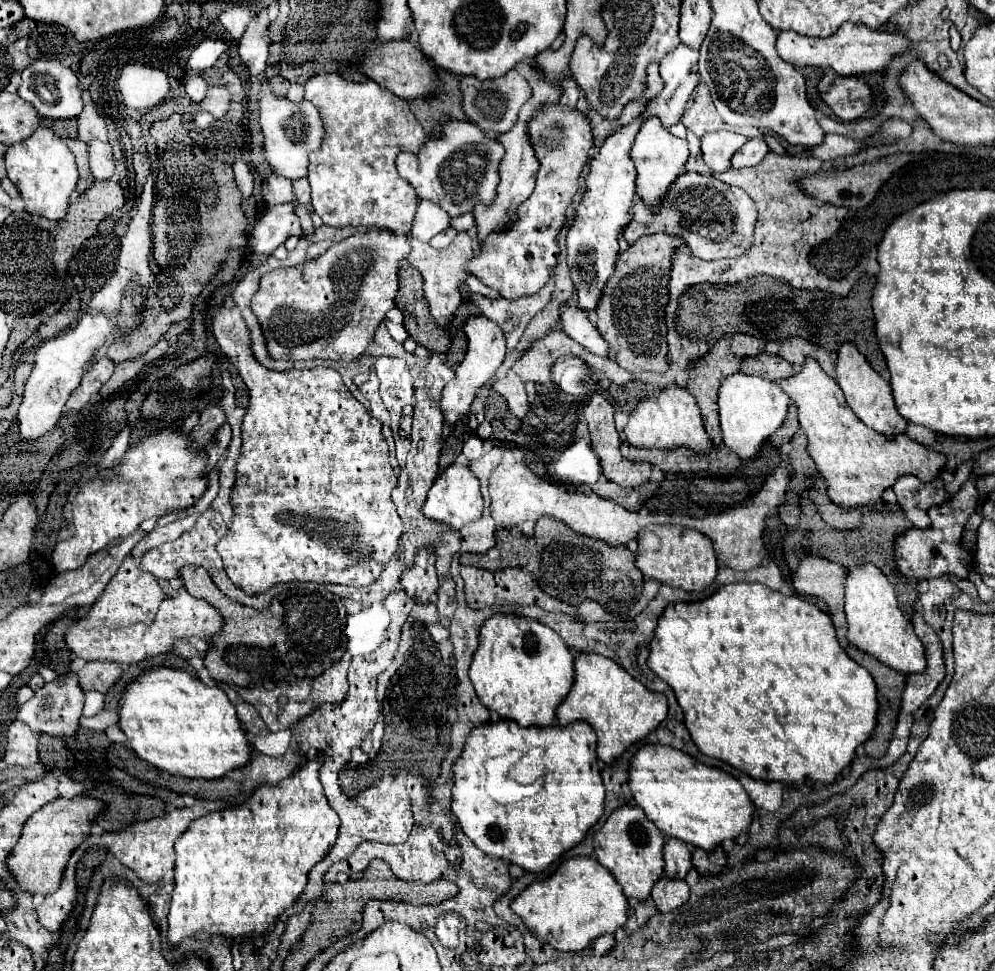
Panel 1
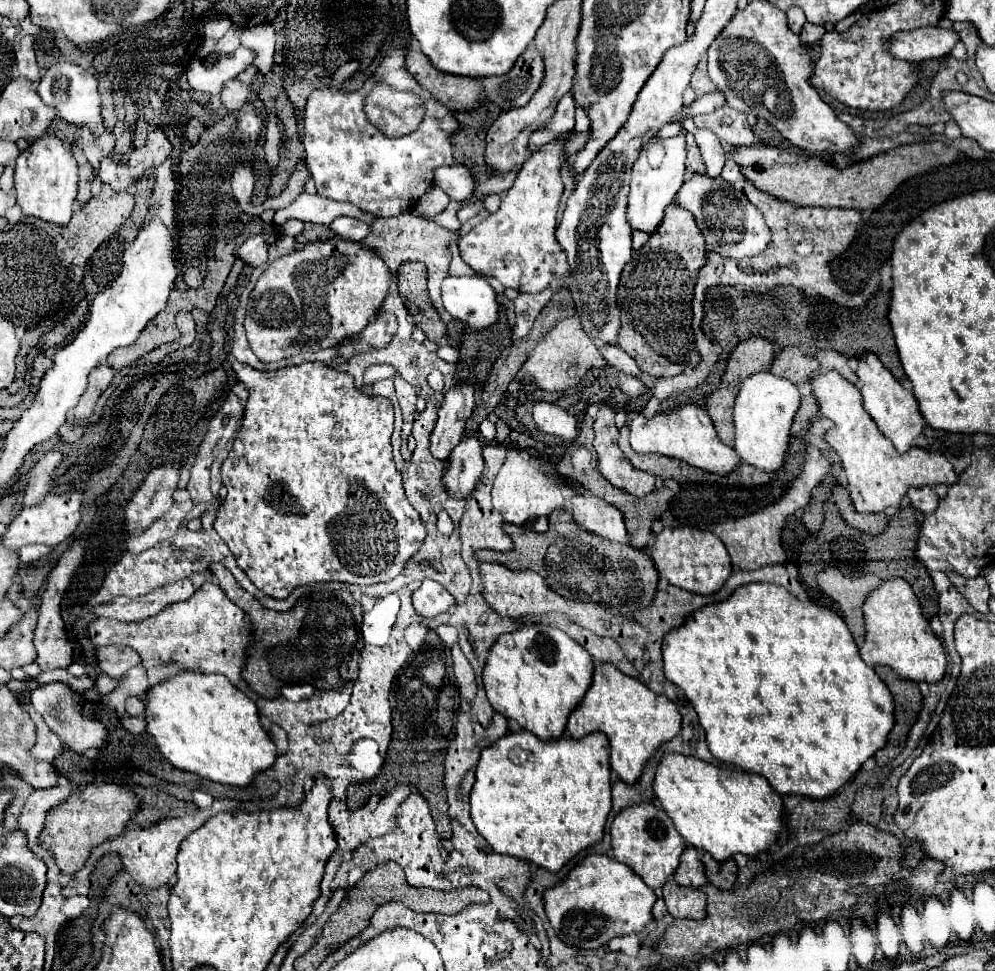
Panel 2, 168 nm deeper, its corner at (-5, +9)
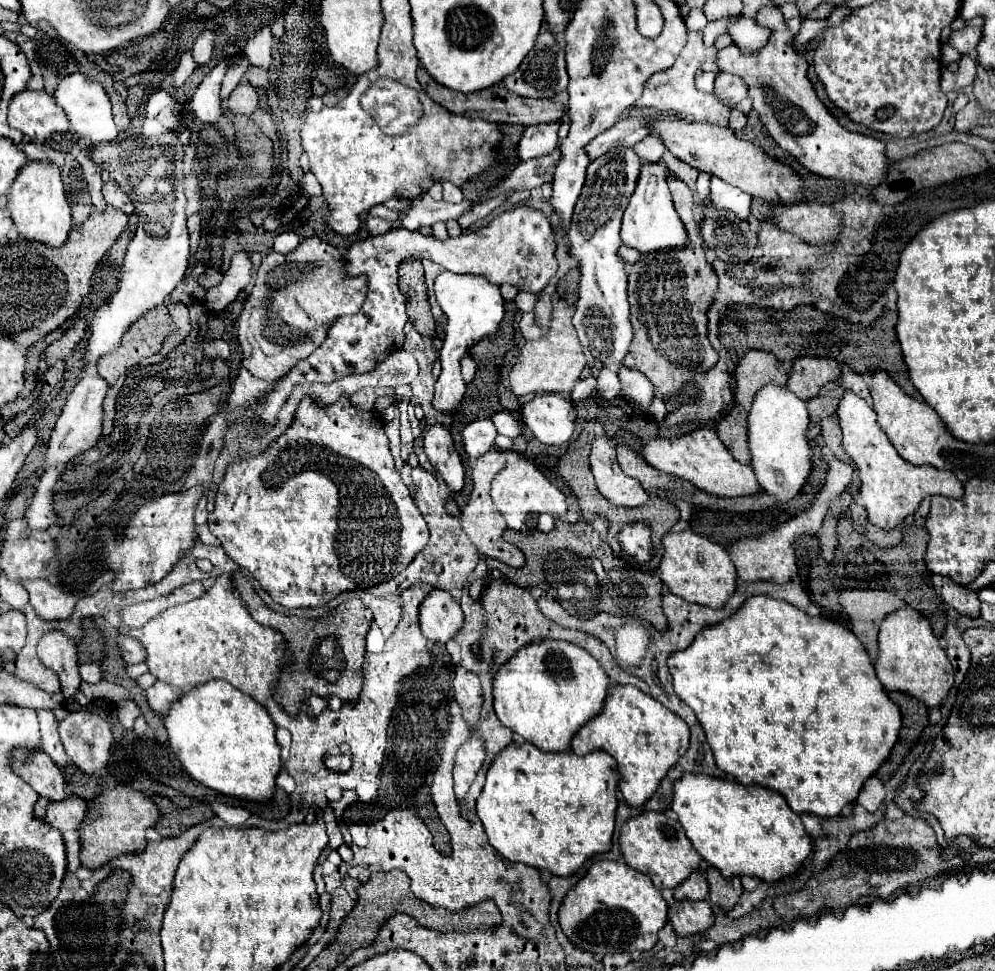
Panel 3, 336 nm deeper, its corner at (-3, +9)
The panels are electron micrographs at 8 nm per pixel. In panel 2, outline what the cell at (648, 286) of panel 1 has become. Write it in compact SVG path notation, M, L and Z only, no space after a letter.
M673 201L665 213L663 225L651 235L645 247L633 253L633 259L621 273L619 307L623 313L623 329L619 333L619 347L637 361L643 373L673 377L701 363L691 331L691 317L685 315L679 321L679 281L697 281L697 271L705 263L705 239L695 217Z

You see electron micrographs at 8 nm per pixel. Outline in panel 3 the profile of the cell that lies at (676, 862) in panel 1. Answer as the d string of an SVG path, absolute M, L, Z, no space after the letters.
M693 871L693 875L689 875L685 881L681 881L673 889L673 895L675 895L677 901L681 901L681 899L701 901L701 899L707 897L707 893L709 893L709 887L707 887L703 871Z

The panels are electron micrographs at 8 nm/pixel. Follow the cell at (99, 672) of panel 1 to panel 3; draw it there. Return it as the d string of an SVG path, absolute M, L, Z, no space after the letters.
M137 639L119 641L119 649L121 649L121 659L125 661L125 665L145 661L145 649L141 647L141 643Z

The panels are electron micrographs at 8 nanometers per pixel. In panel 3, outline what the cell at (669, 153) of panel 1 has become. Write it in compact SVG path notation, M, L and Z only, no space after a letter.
M663 161L643 163L635 193L625 209L623 225L621 225L621 239L625 245L635 247L641 253L683 247L687 243L687 233L671 203L671 193L669 193L669 185L667 185L669 175L671 175L671 171L667 169L667 165Z

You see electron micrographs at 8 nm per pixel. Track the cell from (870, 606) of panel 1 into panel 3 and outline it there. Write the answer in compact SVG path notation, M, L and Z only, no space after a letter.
M909 605L889 613L889 617L881 621L875 673L885 689L909 693L927 707L941 705L953 685L953 667L943 647L939 647L929 621Z

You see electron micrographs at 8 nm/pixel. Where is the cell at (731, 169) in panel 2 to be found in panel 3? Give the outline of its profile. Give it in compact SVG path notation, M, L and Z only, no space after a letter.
M719 177L711 179L711 201L719 209L733 211L739 219L747 219L751 213L751 197Z

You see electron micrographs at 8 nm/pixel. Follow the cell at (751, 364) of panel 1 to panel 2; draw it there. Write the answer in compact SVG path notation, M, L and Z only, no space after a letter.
M787 347L775 357L771 373L799 385L811 381L819 373L819 369L821 363L809 351L803 351L799 347Z

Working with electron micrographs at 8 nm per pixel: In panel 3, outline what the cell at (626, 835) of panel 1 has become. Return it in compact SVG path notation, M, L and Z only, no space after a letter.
M665 809L661 813L659 811L643 811L641 815L627 819L621 827L619 845L621 845L623 861L629 867L649 875L657 889L677 887L683 879L689 877L689 873L697 871L699 863L701 863L699 853L693 849L681 823L677 821L677 815L671 809Z

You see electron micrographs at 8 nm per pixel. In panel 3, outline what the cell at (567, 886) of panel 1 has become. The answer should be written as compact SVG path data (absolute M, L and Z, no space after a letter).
M595 861L587 875L567 891L559 907L559 923L567 939L589 953L645 951L657 941L657 931L667 923L667 903L651 879L623 861Z

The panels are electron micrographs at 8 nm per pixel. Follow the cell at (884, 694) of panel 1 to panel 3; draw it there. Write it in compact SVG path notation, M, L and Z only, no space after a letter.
M889 691L889 697L899 705L899 709L903 713L903 727L899 731L899 739L897 739L889 759L877 771L877 777L881 781L887 781L899 769L903 757L909 753L913 743L919 739L923 727L929 723L927 707L923 705L923 701L917 701L915 697L909 697L907 693L901 693L901 691Z

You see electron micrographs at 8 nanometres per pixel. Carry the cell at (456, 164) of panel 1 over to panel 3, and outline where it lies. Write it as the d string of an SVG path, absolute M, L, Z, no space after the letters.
M441 181L443 185L443 199L449 201L449 203L461 203L463 201L463 193L457 185L449 183L449 181Z

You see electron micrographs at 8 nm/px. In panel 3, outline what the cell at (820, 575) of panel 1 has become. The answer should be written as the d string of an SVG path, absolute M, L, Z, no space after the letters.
M843 589L843 591L837 591L837 595L839 595L841 607L845 609L845 613L851 619L853 633L863 643L871 661L875 661L877 659L877 627L885 619L887 613L905 607L905 601L899 599L895 593L891 593L887 589Z

